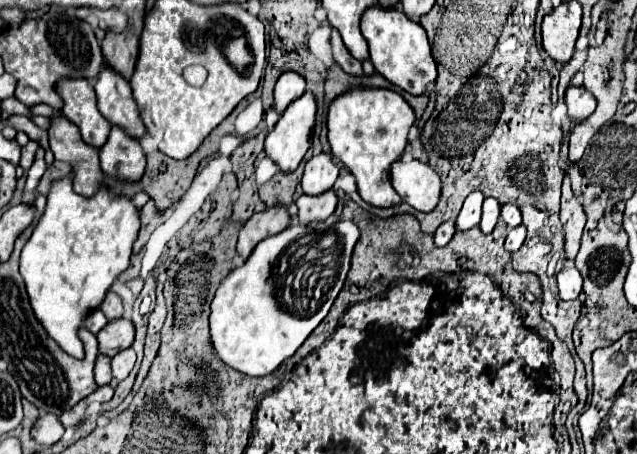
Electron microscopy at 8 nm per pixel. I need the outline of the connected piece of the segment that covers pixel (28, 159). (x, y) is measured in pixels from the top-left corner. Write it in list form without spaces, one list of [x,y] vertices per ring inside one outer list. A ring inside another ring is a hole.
[[[30,140],[26,146],[22,147],[20,166],[24,169],[25,172],[27,172],[31,167],[38,148],[40,148],[40,145],[33,140]]]

